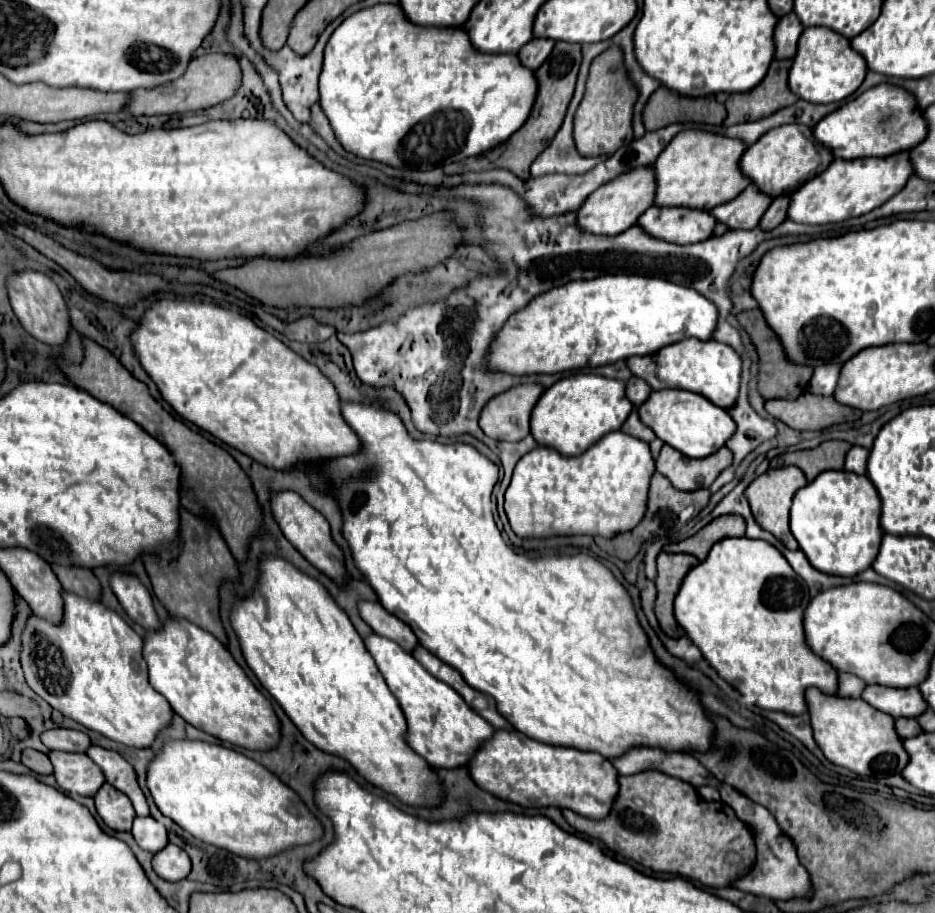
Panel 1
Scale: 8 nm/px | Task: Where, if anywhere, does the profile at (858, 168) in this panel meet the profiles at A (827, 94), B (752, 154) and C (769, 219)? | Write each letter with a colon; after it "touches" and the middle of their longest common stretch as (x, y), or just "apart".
A: apart
B: touches (811, 178)
C: touches (787, 206)

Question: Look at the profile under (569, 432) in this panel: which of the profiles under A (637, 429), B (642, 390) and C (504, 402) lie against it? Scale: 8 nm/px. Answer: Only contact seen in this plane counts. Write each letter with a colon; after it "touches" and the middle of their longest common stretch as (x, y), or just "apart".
A: touches (626, 418)
B: touches (628, 397)
C: touches (531, 411)

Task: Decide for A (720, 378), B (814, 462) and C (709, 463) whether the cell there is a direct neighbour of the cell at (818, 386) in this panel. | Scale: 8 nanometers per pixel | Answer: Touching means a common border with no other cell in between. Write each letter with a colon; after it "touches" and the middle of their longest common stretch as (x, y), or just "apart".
A: apart
B: apart
C: apart

